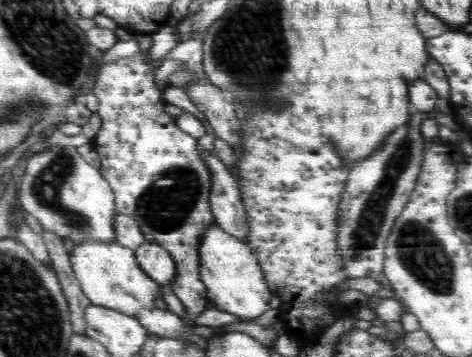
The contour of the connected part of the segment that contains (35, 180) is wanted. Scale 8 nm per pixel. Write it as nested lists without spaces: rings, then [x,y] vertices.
[[[51,146],[30,157],[23,175],[18,204],[30,213],[43,229],[62,239],[71,239],[75,246],[97,239],[103,243],[116,242],[115,195],[108,180],[92,167],[74,146]]]

